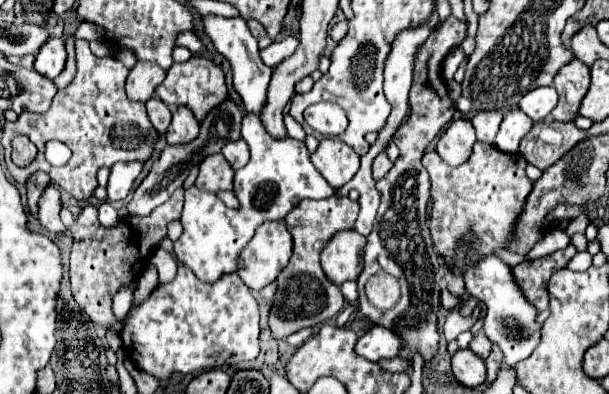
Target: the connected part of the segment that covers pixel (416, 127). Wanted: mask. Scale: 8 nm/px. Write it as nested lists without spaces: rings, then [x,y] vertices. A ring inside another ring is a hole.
[[[449,16],[439,30],[435,30],[423,48],[419,50],[413,74],[413,88],[411,88],[411,116],[407,124],[403,124],[393,142],[399,146],[401,156],[395,160],[393,168],[385,178],[377,182],[377,190],[381,194],[381,206],[375,218],[375,230],[367,236],[365,254],[363,254],[363,272],[357,278],[357,286],[363,288],[367,278],[379,270],[393,272],[393,276],[401,284],[401,300],[387,312],[373,312],[367,314],[373,324],[385,326],[393,330],[401,340],[403,348],[399,356],[407,362],[413,360],[413,354],[423,356],[423,378],[429,378],[427,366],[433,362],[437,348],[439,348],[439,332],[437,332],[437,310],[441,308],[441,288],[439,288],[439,256],[429,238],[425,202],[429,198],[429,174],[421,166],[421,156],[427,144],[451,122],[455,104],[447,96],[447,88],[443,80],[435,74],[429,74],[429,60],[433,52],[447,52],[459,46],[467,38],[467,24]],[[411,270],[411,272],[409,272]],[[409,274],[413,278],[413,286],[409,286]]]

